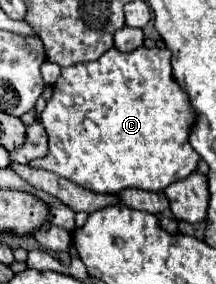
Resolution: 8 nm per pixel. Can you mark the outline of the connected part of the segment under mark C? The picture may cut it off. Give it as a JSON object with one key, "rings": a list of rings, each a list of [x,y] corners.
{"rings":[[[142,46],[136,52],[110,48],[94,62],[62,68],[54,84],[54,96],[40,114],[48,132],[48,156],[30,166],[60,174],[74,184],[102,194],[118,194],[126,188],[160,192],[172,182],[190,176],[200,160],[198,152],[188,142],[194,112],[190,112],[190,102],[186,98],[186,92],[182,92],[172,78],[170,50],[166,48]]]}

